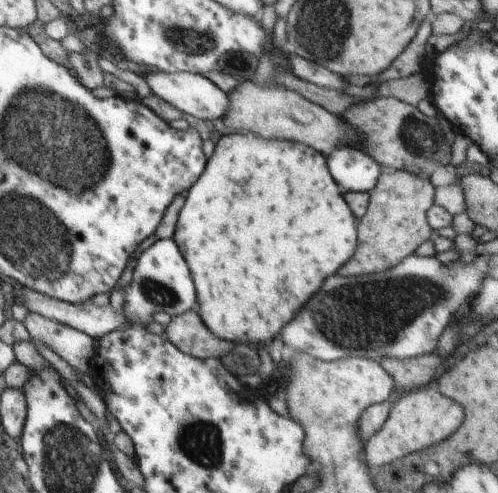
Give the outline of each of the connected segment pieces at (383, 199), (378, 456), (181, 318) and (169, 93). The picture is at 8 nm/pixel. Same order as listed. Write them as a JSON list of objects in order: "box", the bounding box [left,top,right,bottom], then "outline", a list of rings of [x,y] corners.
[{"box":[340,169,435,276],"outline":[[[396,169],[379,176],[374,190],[370,192],[370,202],[366,216],[362,217],[362,230],[358,230],[356,254],[350,262],[340,268],[340,276],[360,276],[379,273],[395,267],[408,255],[414,253],[430,238],[432,231],[427,212],[435,204],[435,187],[430,178],[413,172]]]},{"box":[363,385,465,468],"outline":[[[436,385],[433,388],[420,388],[406,391],[392,403],[387,419],[380,430],[373,434],[363,446],[366,452],[366,463],[369,466],[382,468],[390,465],[403,456],[426,449],[431,444],[439,443],[448,438],[465,419],[465,410],[459,402],[446,398]]]},{"box":[164,310,218,359],"outline":[[[194,310],[174,315],[164,327],[167,338],[188,355],[201,359],[218,356],[216,346],[210,342],[208,328]]]},{"box":[142,69,228,122],"outline":[[[152,69],[142,77],[153,94],[160,96],[162,100],[170,102],[172,106],[175,106],[178,110],[184,112],[184,114],[194,116],[194,118],[200,118],[200,120],[206,122],[218,120],[218,118],[223,118],[223,114],[228,108],[228,95],[218,88],[218,86],[214,85],[208,78],[199,74],[189,73],[188,71],[171,73],[161,71],[160,69]]]}]

